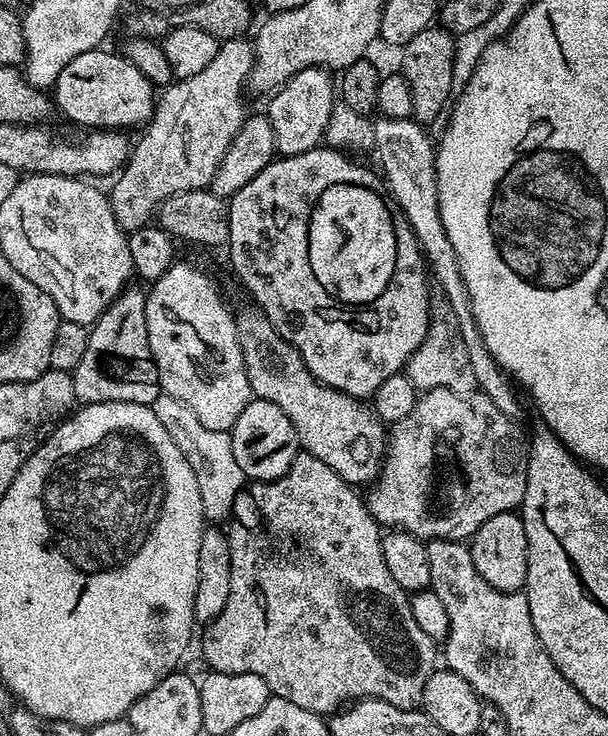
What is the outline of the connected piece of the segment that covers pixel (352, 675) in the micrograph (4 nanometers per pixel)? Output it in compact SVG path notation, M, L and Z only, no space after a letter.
M303 450L297 451L290 470L282 478L252 482L246 490L241 490L232 507L232 528L227 529L230 542L230 596L226 598L222 614L218 614L218 618L214 618L203 629L204 637L200 640L200 652L211 671L222 674L258 674L258 678L266 682L271 695L286 698L286 702L294 702L294 706L302 706L302 710L321 714L335 714L349 702L369 698L390 702L390 706L399 708L416 710L421 707L426 682L438 664L438 648L434 641L426 638L418 622L414 622L409 593L404 592L398 582L394 582L394 577L386 567L386 558L382 558L381 525L368 513L367 503L361 493L359 496L356 492L359 491L347 484L337 472L330 470L326 462L318 462L318 458Z

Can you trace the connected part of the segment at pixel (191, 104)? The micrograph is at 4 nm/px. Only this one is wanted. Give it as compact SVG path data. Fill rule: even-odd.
M251 39L226 40L221 43L218 54L214 54L213 60L199 74L190 74L190 78L185 80L176 78L159 93L152 118L141 131L145 132L137 144L135 141L131 145L128 162L115 177L116 189L107 193L114 218L125 233L145 227L166 198L199 188L207 189L211 185L222 158L226 158L230 144L234 142L246 119L244 88L246 92L254 65L256 53Z

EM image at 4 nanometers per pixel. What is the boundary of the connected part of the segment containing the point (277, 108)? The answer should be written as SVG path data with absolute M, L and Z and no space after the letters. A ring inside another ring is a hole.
M307 68L271 93L266 109L268 121L274 126L276 151L280 156L293 156L310 151L324 140L332 108L338 103L338 88L327 68Z

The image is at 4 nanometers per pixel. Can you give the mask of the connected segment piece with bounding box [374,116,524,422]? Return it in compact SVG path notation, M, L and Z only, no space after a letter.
M380 116L374 124L376 130L376 142L374 152L380 155L380 170L385 184L396 204L404 212L404 217L410 222L412 232L420 244L421 252L425 255L425 261L429 266L433 279L440 284L443 297L448 301L451 312L456 316L459 333L466 345L466 354L469 355L470 366L474 371L477 389L494 402L494 406L502 414L506 414L512 420L523 421L524 408L518 400L514 390L515 385L496 360L486 350L485 340L481 331L477 329L477 322L473 314L473 304L470 302L469 291L465 288L465 282L461 278L461 270L458 266L457 254L451 245L445 227L442 226L441 212L438 210L437 194L437 170L436 150L434 140L427 136L425 125L417 124L409 118L399 120L389 116Z

